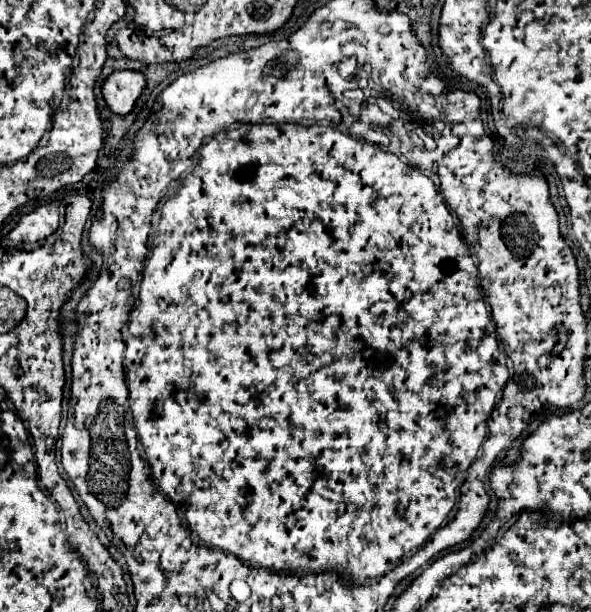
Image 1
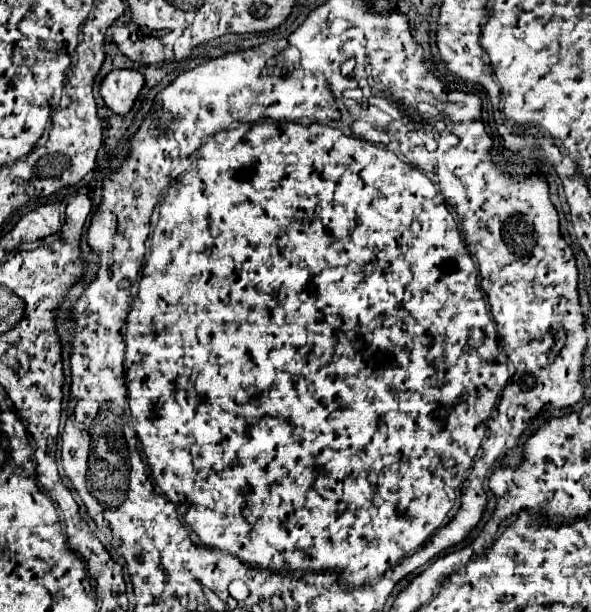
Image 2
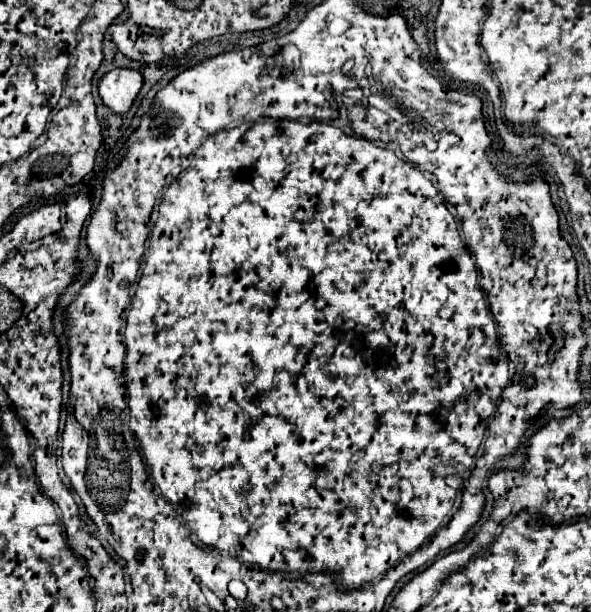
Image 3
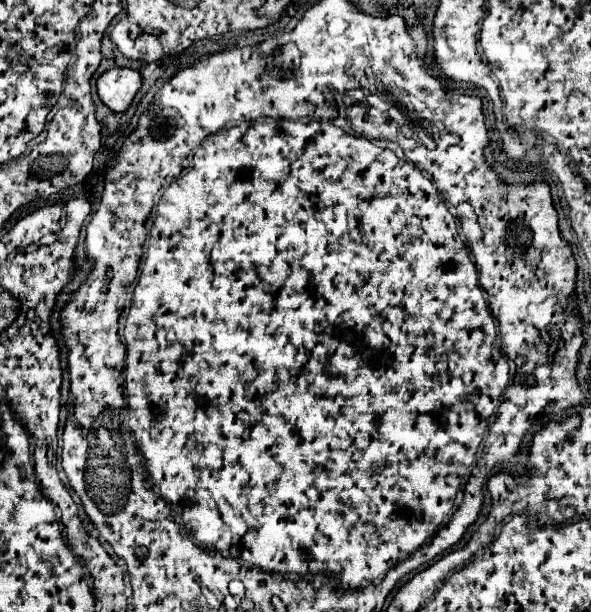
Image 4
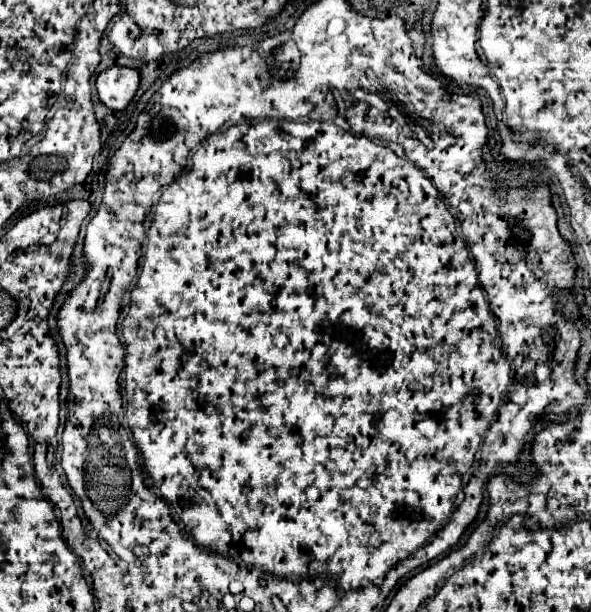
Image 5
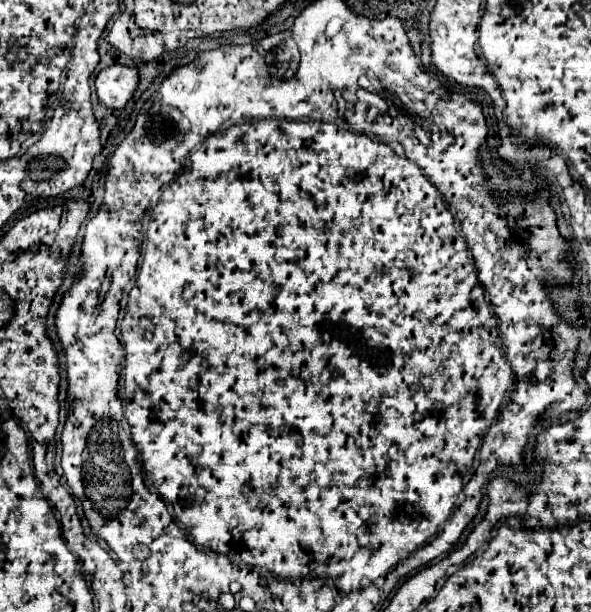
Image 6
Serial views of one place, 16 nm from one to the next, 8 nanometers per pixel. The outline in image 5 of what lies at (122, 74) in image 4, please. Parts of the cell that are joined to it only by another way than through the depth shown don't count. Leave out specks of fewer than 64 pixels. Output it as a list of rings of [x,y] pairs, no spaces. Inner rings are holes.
[[[114,66],[104,70],[96,80],[100,100],[112,110],[126,110],[136,90],[140,88],[140,74],[134,68]]]

